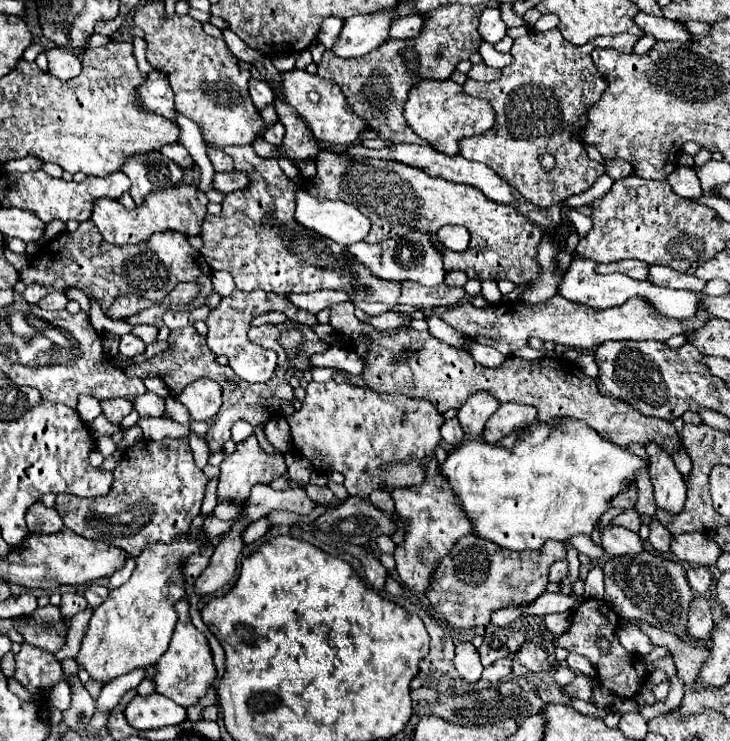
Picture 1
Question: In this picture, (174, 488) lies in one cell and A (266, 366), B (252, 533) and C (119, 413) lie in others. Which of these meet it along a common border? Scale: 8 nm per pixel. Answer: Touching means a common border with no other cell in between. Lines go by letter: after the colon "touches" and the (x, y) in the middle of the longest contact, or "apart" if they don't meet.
A: apart
B: apart
C: apart

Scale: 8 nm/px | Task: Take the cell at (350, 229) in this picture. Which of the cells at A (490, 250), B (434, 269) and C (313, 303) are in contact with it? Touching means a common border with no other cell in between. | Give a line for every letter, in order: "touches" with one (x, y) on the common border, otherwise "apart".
A: touches (345, 202)
B: touches (354, 242)
C: apart

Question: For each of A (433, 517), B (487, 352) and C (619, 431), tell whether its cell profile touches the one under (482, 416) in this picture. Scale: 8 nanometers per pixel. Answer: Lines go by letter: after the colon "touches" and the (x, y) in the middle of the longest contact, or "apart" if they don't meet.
A: apart
B: apart
C: touches (483, 392)

